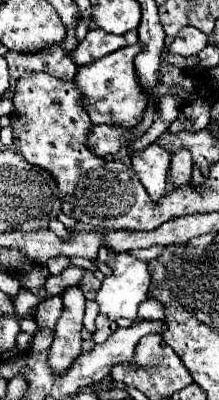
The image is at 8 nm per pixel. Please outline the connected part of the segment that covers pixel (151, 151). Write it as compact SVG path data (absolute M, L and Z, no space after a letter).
M156 142L148 144L142 150L132 152L134 172L154 202L158 202L158 198L164 196L168 164L170 164L170 152L162 150Z

